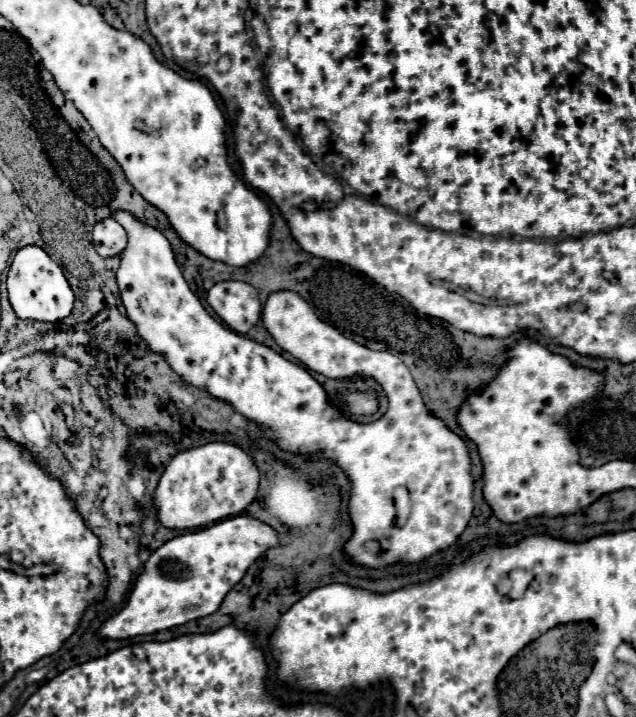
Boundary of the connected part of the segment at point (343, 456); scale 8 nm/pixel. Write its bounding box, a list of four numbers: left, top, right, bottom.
[110,211,474,569]

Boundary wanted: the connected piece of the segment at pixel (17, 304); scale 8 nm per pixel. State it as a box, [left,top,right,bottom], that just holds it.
[6,245,74,323]

